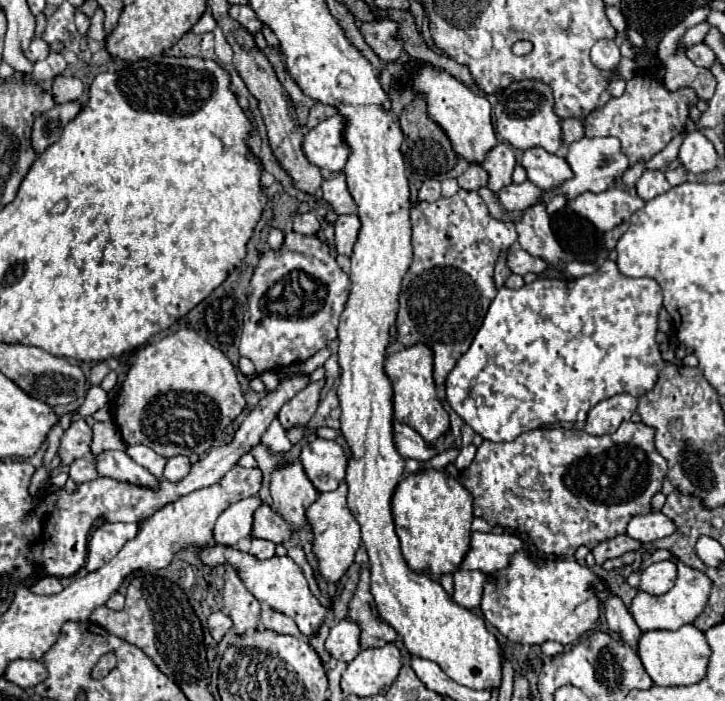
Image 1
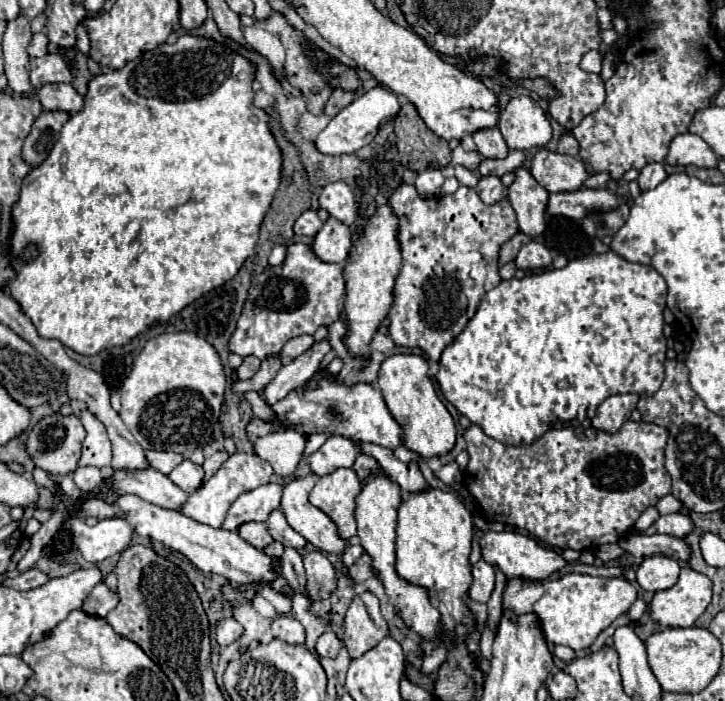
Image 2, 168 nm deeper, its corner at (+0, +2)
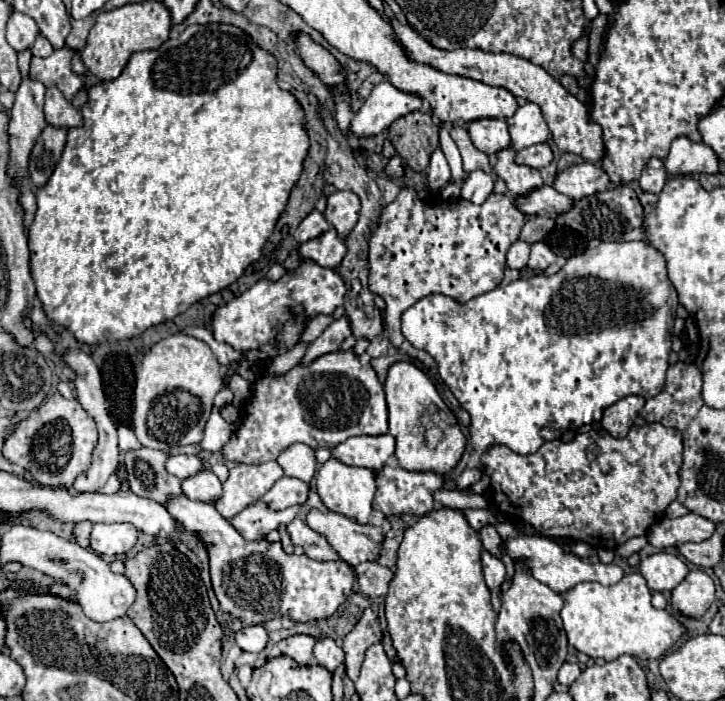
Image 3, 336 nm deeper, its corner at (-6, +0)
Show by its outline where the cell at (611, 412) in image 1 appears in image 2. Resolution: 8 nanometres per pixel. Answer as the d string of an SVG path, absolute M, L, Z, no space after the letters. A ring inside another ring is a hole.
M610 395L598 409L592 419L596 429L606 433L616 433L624 421L630 419L630 413L636 409L638 395Z

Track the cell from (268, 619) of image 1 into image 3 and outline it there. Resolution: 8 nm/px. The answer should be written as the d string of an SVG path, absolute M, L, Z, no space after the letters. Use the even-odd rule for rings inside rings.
M292 635L292 637L282 639L278 643L278 649L284 655L290 655L294 661L298 661L302 665L310 665L310 663L314 663L314 655L312 655L314 643L316 643L316 639L310 635Z

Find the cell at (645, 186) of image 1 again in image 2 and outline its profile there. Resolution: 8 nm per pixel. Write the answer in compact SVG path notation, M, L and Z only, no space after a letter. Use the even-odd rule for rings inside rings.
M648 163L640 175L638 175L638 185L642 191L648 191L648 189L654 189L658 183L662 183L666 179L666 171L664 171L664 165L662 163Z

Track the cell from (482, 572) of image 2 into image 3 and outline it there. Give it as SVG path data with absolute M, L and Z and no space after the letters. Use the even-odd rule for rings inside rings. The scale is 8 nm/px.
M482 551L482 569L484 569L484 579L490 589L496 589L502 585L506 577L506 567L500 559L490 555L488 551Z

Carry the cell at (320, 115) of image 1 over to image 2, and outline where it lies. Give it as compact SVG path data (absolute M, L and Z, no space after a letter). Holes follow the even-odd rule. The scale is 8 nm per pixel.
M338 87L338 89L332 93L332 97L328 99L324 113L334 117L338 111L342 111L344 107L348 107L348 105L354 101L354 97L356 97L356 91L346 91L346 89L340 89L340 87Z

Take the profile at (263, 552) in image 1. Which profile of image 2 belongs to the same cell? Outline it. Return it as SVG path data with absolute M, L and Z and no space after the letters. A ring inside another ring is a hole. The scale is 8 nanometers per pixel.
M248 521L248 525L240 525L238 535L256 549L264 549L272 541L266 523L256 523L256 521Z

